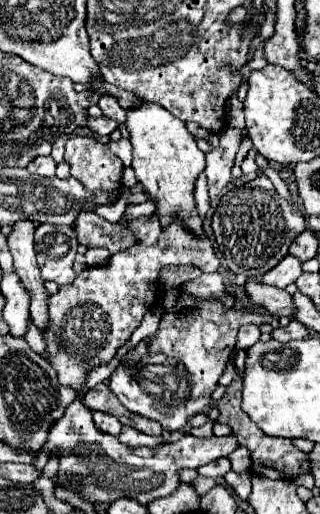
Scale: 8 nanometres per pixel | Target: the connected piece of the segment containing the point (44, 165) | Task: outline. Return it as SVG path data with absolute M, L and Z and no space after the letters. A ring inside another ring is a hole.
M36 157L26 169L32 175L42 175L42 177L52 179L54 177L54 171L56 171L56 163L54 163L52 157Z

